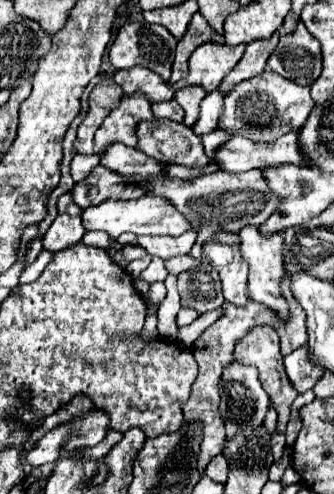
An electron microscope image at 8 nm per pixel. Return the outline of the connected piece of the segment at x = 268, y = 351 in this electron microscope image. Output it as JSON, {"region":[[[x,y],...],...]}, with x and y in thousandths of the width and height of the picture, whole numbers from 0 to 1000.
{"region":[[[772,660],[760,664],[731,688],[713,692],[707,709],[701,709],[701,729],[713,737],[737,737],[737,741],[766,741],[778,753],[778,773],[796,789],[796,798],[814,810],[814,826],[832,834],[832,870],[850,870],[868,846],[868,822],[886,810],[892,794],[874,785],[856,753],[850,753],[850,733],[844,733],[844,717],[838,717],[838,684],[826,676],[820,664],[808,660]]]}

